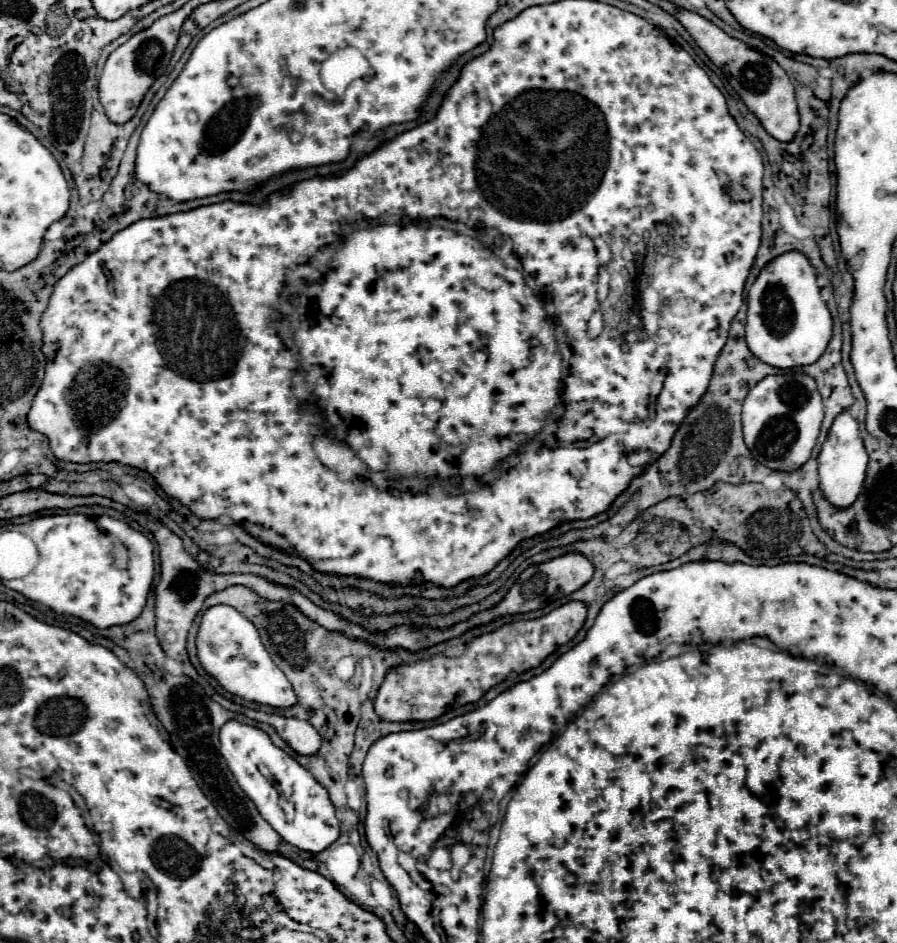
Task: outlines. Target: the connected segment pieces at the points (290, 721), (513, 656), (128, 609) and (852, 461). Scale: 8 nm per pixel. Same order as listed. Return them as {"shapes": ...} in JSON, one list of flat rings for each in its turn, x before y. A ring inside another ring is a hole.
{"shapes":[[[214,694,214,700,224,706,224,708,232,708,232,712,242,712,246,714,248,718,256,720,256,722,266,722,270,724,278,736,298,754,302,756,312,756,318,752,320,748,320,734,316,734,316,730,304,722,304,720,296,720,296,718,284,718,284,716,274,716,274,714,264,714,264,712,258,712,258,710,250,710,250,708,242,708,242,706,236,706,228,700,224,700,222,696,218,698,220,694]],[[568,602,538,620,512,622,492,634,474,638,466,644,466,652,460,658,440,654,432,660,390,670,378,690,374,710,386,722,426,722,442,716,452,704,474,704,490,688,502,684,510,672,522,674,538,668,558,646,570,642,578,634,584,620,586,606,582,602]],[[54,514,40,516,28,524,24,524,24,532,32,536,32,542,40,550,38,566,24,578,8,580,8,588,24,594,28,600,40,602,52,608,56,614,70,614,82,618,96,628,120,626,136,620,146,604,146,596,154,578,154,558,152,558,152,542,140,532,128,528,124,522,112,518,88,518,84,514],[112,544,122,544,128,554,128,564,118,568,114,564,114,548]],[[846,410,844,414,840,414,834,420,834,424,828,432,828,438,822,444,822,450,818,454,818,478,820,478,822,496,834,508,852,506,862,490,862,482,866,478,866,466,868,466,868,454,858,436,858,422,852,418,850,410]]]}

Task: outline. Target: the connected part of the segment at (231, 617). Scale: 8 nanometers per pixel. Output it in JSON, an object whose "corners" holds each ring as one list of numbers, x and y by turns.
{"corners":[[212,606,204,612,196,636,196,650,202,668,210,676,214,676,218,684,230,694,272,708,296,706,298,696,282,670,272,662,270,654,262,646,256,626,232,606]]}

